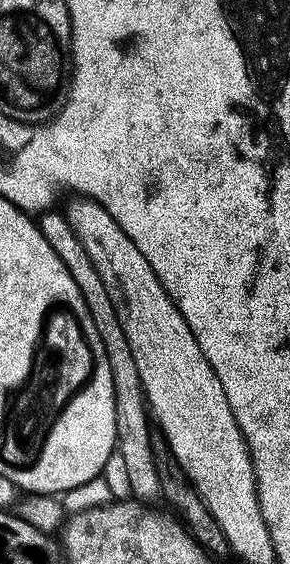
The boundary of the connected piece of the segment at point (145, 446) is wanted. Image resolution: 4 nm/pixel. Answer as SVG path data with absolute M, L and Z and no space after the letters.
M46 213L41 216L40 226L44 241L52 245L56 257L64 261L64 269L72 273L72 281L76 281L76 289L84 297L84 305L92 313L92 321L96 321L96 330L100 333L100 341L104 341L104 353L108 353L108 365L112 365L112 381L114 382L114 400L116 401L116 433L118 434L117 454L124 457L128 464L128 474L132 480L132 496L137 502L147 505L157 504L157 499L164 491L164 479L158 472L158 459L154 456L154 443L150 440L152 415L148 410L146 390L142 387L140 373L136 369L136 357L132 357L132 345L128 345L128 337L124 333L124 325L120 325L118 311L114 307L114 298L110 290L100 281L100 273L92 265L88 251L80 245L80 239L66 219L65 214Z

